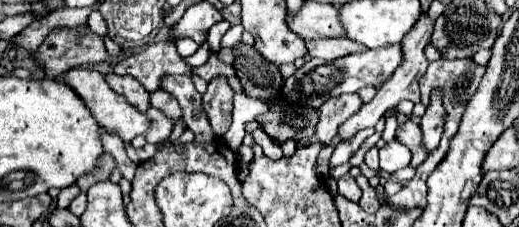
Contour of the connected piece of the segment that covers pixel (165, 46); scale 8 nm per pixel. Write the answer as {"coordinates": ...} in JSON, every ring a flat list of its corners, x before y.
{"coordinates":[[159,41,151,43,149,47,143,47,123,61,115,65,117,75,131,75,135,77,149,93,157,91,161,87,161,79,165,75,193,75,191,65,185,63,185,59,177,53,175,41]]}

